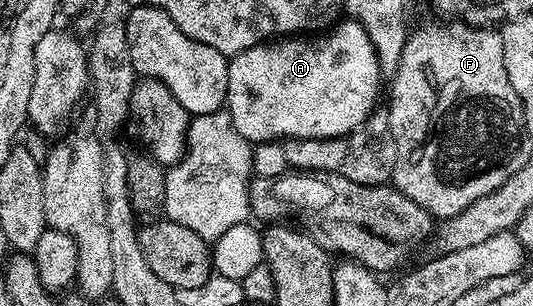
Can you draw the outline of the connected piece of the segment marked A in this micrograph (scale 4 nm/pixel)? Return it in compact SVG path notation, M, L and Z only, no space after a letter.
M353 20L339 21L329 32L323 33L321 36L310 36L305 42L302 36L286 36L281 40L267 40L265 42L257 42L252 48L248 48L244 52L233 55L229 59L230 67L228 68L228 92L226 93L225 109L230 115L232 124L236 128L236 132L240 132L240 136L244 136L251 144L260 142L272 142L288 138L339 138L344 134L349 134L361 127L366 119L374 113L378 98L378 85L384 82L382 67L378 64L378 54L374 50L372 40L368 40L368 32L364 32L364 28L359 22Z

